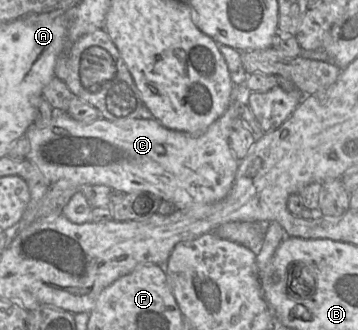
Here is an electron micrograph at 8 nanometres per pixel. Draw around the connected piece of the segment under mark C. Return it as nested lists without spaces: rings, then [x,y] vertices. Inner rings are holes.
[[[234,101],[233,103],[230,103],[223,115],[218,118],[214,123],[212,123],[206,130],[199,134],[189,134],[182,131],[168,129],[164,127],[155,118],[142,119],[138,117],[121,122],[113,122],[103,117],[100,117],[91,122],[82,122],[73,119],[64,111],[54,111],[53,109],[53,118],[48,126],[46,126],[45,128],[37,128],[31,125],[27,130],[25,136],[30,142],[30,151],[28,153],[28,159],[38,167],[38,169],[41,171],[41,173],[50,185],[53,185],[59,181],[67,181],[78,188],[81,188],[84,185],[106,185],[112,190],[120,190],[124,193],[135,191],[148,191],[160,197],[163,201],[172,202],[177,207],[177,209],[188,208],[196,204],[210,204],[225,198],[231,191],[232,186],[234,184],[240,160],[235,157],[230,148],[229,130],[232,121],[236,118],[241,118],[241,107],[242,103],[240,101]]]

